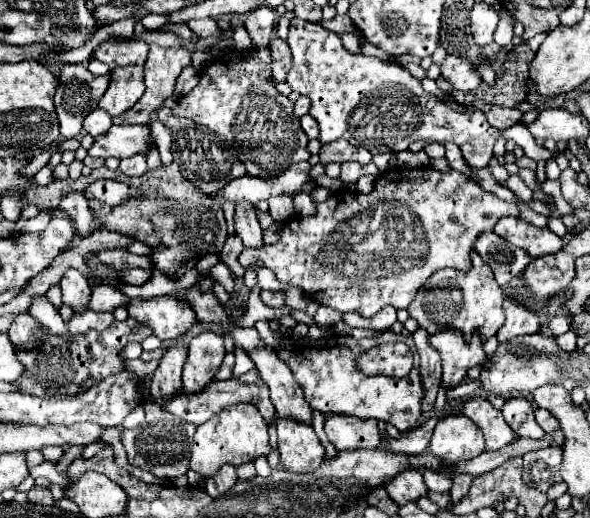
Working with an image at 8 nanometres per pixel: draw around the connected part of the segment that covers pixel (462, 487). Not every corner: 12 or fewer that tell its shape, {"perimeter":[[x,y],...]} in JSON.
{"perimeter":[[459,474],[449,490],[451,502],[469,492],[473,476]]}

